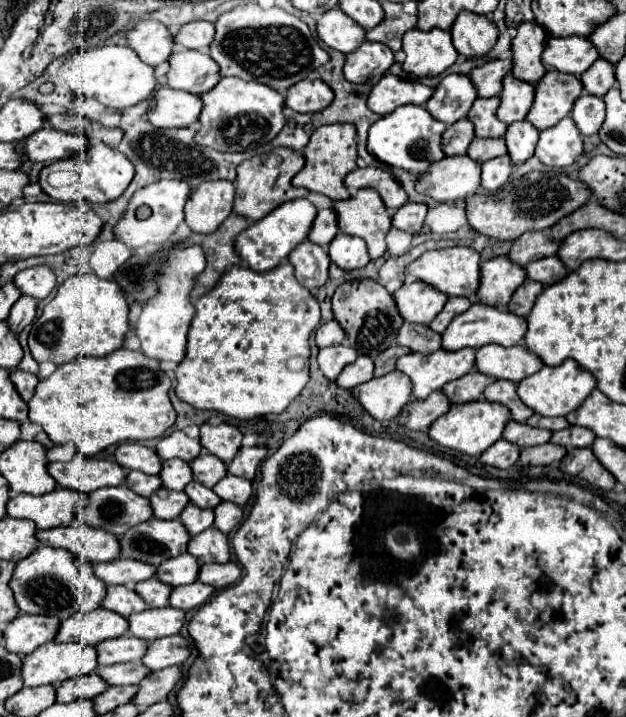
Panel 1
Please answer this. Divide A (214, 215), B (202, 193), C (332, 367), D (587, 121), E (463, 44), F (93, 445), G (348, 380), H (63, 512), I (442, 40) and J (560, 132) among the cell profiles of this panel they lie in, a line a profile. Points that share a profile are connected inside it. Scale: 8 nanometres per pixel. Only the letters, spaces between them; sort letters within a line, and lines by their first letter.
A B
C
D
E
F
G
H
I
J

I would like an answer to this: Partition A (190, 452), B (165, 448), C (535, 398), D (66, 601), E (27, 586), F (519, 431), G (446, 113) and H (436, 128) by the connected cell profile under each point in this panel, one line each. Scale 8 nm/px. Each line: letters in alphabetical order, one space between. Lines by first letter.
A B
C
D E
F
G
H

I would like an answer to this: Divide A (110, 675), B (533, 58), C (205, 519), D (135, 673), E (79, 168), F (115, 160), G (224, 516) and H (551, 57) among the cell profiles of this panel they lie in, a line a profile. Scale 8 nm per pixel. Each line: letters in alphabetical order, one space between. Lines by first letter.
A D
B
C
E F
G
H

